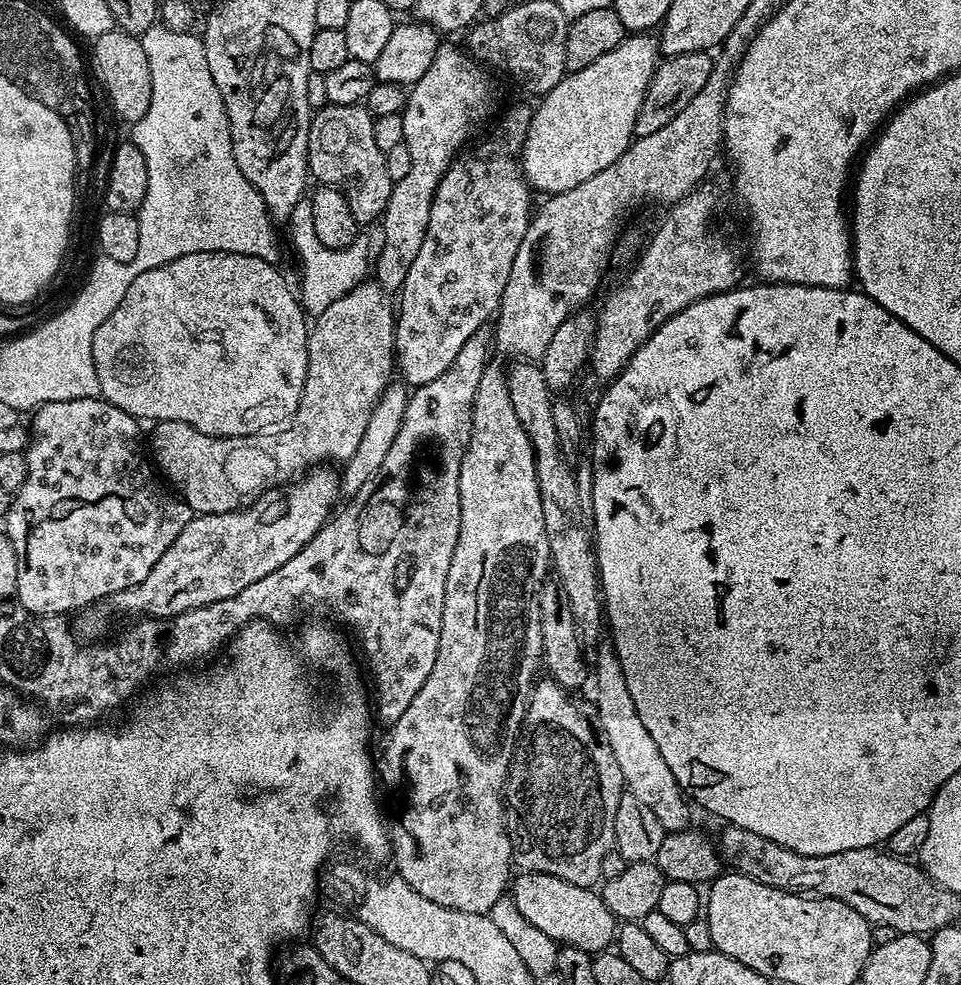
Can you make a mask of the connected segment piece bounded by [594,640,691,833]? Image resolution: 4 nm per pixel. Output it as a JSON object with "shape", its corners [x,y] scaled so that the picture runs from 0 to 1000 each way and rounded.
{"shape":[[[627,651],[621,655],[622,666],[620,668],[620,678],[618,674],[618,690],[620,686],[620,731],[623,742],[629,746],[629,750],[639,764],[642,771],[644,781],[647,784],[652,805],[660,810],[666,811],[673,819],[685,829],[685,835],[689,836],[691,843],[696,845],[713,844],[719,837],[717,813],[712,808],[704,791],[697,783],[697,778],[693,777],[693,772],[686,764],[685,757],[681,757],[681,749],[672,741],[667,729],[663,725],[663,718],[660,717],[660,711],[656,709],[655,697],[651,696],[650,685],[647,684],[646,673],[643,672],[640,658],[636,651]]]}

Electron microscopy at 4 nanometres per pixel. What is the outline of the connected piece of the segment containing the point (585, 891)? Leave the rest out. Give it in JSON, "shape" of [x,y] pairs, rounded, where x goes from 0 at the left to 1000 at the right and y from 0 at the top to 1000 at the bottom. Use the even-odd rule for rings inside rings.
{"shape":[[[542,884],[532,894],[531,911],[552,939],[564,944],[583,960],[601,960],[619,969],[630,965],[640,955],[643,945],[641,929],[633,923],[623,905],[616,902],[597,899],[572,887]]]}

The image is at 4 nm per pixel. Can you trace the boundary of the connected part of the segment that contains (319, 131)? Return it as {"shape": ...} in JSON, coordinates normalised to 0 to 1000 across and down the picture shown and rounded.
{"shape":[[[338,106],[326,113],[320,123],[320,174],[324,180],[336,190],[353,191],[364,208],[365,217],[371,228],[379,229],[399,218],[402,206],[408,196],[409,183],[402,174],[400,154],[389,145],[388,117],[379,106],[352,108]]]}

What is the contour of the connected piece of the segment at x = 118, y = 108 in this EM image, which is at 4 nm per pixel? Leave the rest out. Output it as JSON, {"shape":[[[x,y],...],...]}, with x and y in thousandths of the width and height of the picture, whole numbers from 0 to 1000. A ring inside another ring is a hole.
{"shape":[[[118,30],[95,42],[94,77],[104,84],[117,114],[130,128],[142,126],[156,112],[156,63],[152,63],[152,51],[148,51],[145,37]]]}

